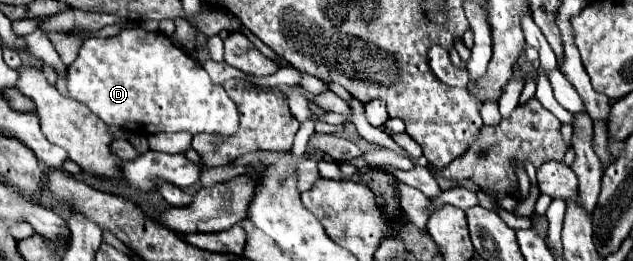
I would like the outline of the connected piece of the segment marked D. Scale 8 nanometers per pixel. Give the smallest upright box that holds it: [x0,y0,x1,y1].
[67,27,239,137]

